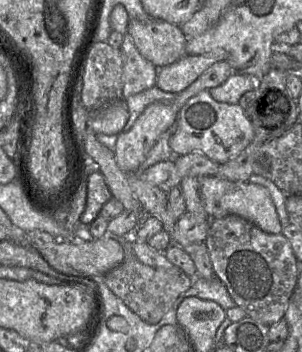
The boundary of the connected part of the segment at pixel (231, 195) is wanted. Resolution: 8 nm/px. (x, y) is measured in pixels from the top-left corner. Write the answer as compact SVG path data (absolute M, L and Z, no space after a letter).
M217 175L197 178L199 178L203 205L210 219L236 214L251 221L265 232L273 234L282 232L277 211L265 187L249 182L230 181Z

